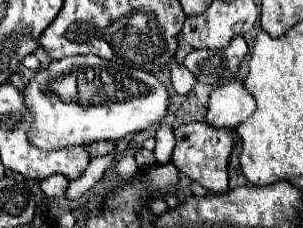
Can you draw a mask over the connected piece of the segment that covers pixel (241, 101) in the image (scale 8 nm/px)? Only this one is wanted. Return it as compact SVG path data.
M229 81L211 93L205 123L217 129L237 129L255 111L255 99L239 81Z

